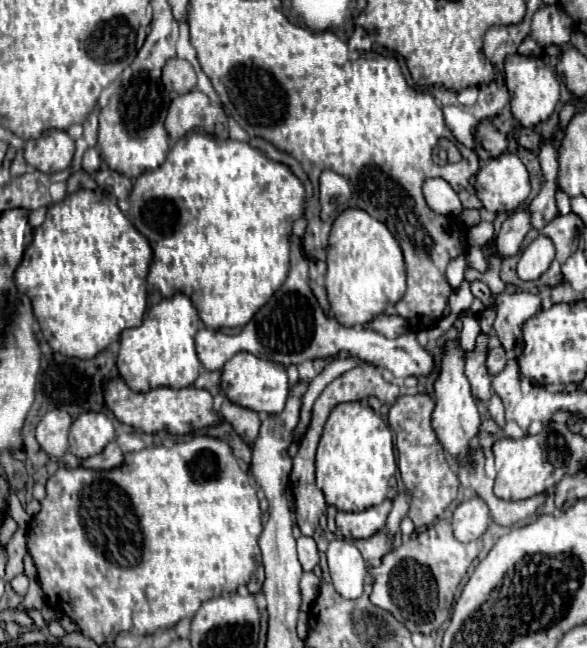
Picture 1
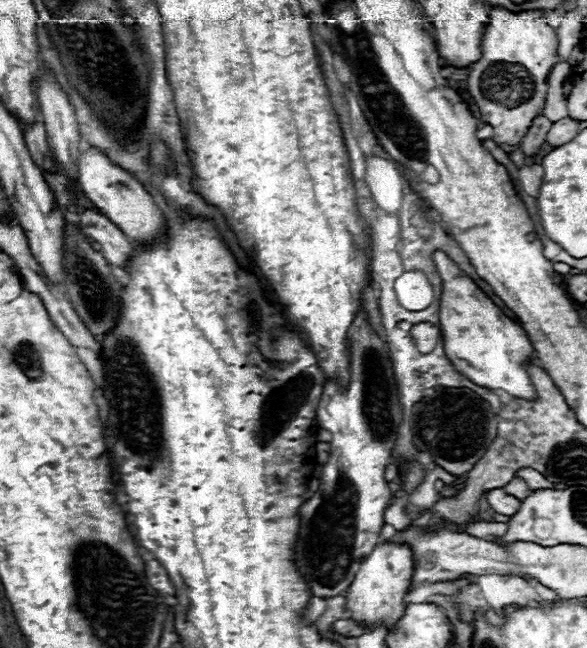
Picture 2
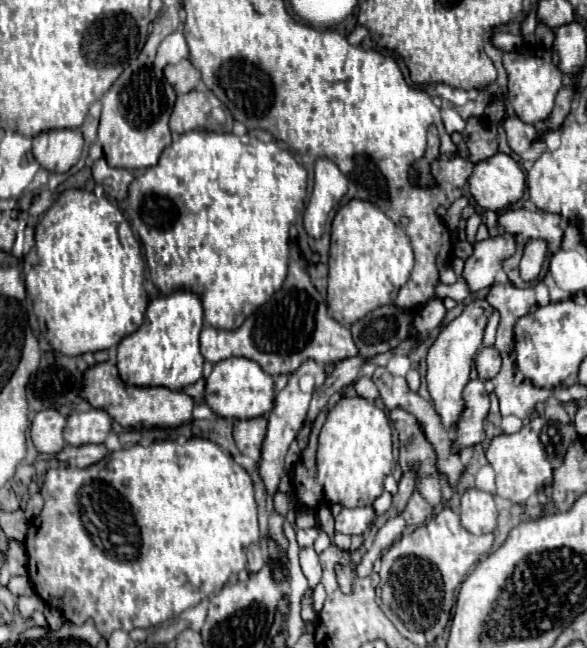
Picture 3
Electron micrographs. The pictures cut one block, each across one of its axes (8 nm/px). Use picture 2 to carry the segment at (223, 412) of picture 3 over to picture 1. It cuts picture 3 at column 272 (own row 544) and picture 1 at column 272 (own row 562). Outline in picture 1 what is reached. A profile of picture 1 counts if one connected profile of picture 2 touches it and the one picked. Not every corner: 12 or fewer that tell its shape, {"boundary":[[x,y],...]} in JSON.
{"boundary":[[238,352],[222,368],[222,392],[254,412],[280,414],[286,366]]}

